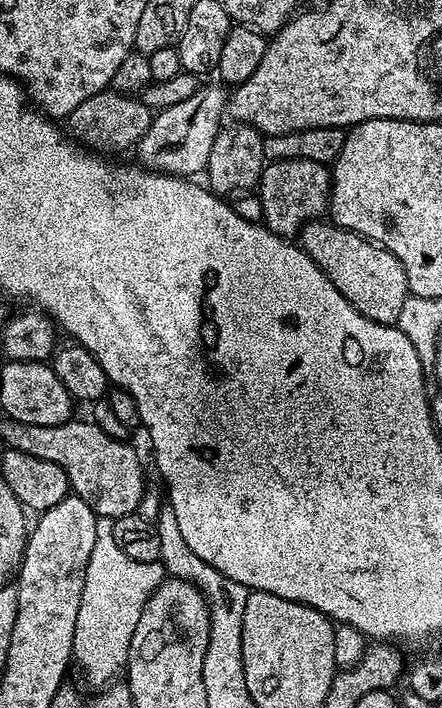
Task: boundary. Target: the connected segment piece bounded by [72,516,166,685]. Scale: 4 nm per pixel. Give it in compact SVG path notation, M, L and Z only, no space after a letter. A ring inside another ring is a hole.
M101 516L96 521L94 550L90 550L86 586L82 586L82 606L78 606L78 622L74 622L72 658L75 667L84 671L86 679L100 685L115 681L119 677L116 675L125 671L138 618L147 600L166 579L160 562L134 562L134 558L126 558L126 554L122 554L118 542L114 542L112 522L111 516Z

